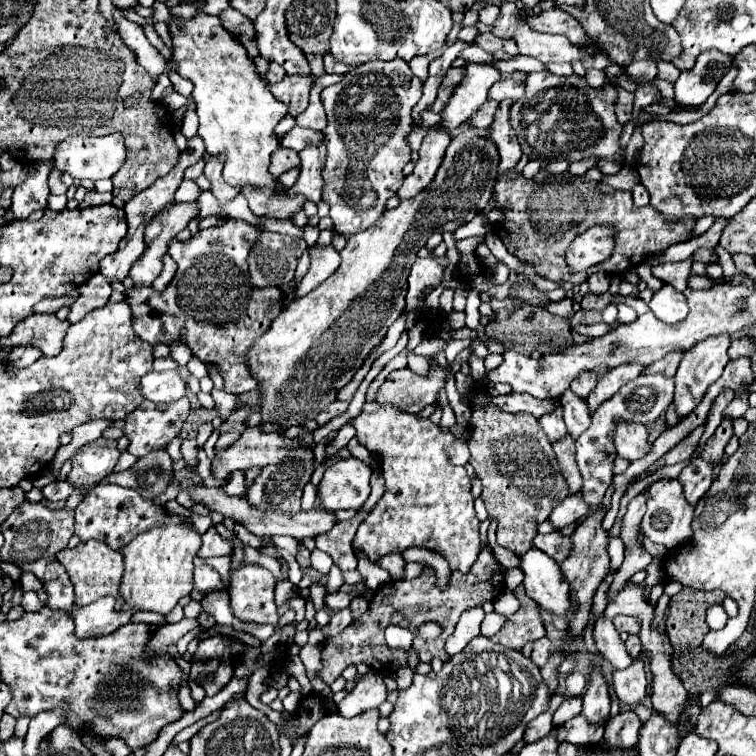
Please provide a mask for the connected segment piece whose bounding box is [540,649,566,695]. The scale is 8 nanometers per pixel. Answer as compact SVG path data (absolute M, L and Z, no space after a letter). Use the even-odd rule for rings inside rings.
M564 649L560 651L560 653L554 653L550 659L548 659L548 663L540 669L540 673L542 673L542 677L544 677L544 683L548 685L548 689L550 689L550 695L556 691L556 687L558 687L558 667L560 667L560 663L564 661Z

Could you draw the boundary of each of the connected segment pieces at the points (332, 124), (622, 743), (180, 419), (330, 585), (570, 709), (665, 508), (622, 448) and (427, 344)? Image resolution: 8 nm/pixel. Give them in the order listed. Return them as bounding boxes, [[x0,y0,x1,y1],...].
[[322,59,422,235],[604,711,640,749],[124,397,190,457],[326,565,344,591],[554,697,582,725],[642,479,694,549],[614,423,650,461],[413,336,446,357]]

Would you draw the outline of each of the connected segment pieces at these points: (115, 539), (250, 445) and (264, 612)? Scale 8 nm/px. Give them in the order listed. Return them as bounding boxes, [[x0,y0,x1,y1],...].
[[76,485,164,549],[210,427,296,479],[228,565,276,625]]

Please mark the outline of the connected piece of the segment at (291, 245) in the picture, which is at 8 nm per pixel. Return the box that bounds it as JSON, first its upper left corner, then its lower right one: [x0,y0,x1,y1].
[248,229,308,289]

